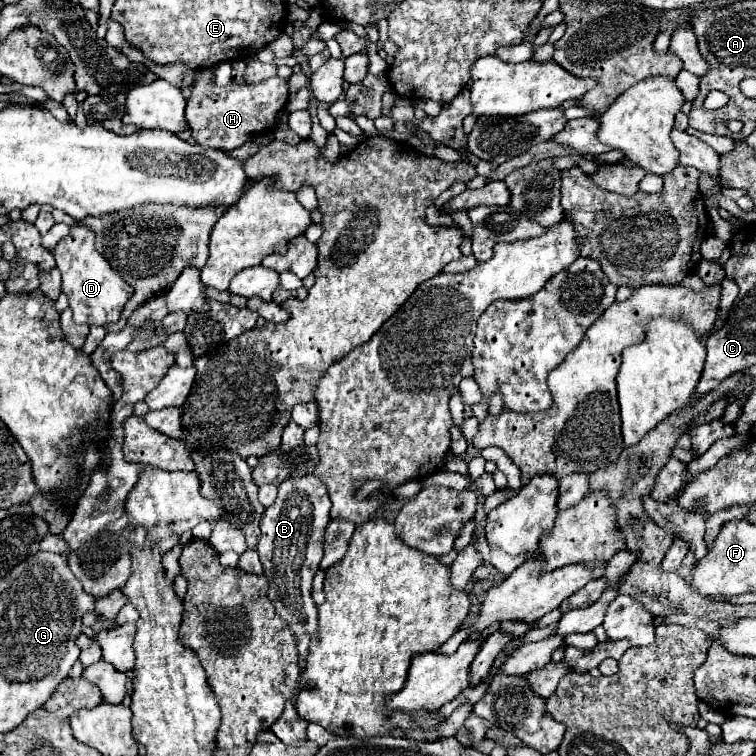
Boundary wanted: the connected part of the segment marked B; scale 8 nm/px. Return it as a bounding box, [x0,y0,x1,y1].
[257,475,331,667]

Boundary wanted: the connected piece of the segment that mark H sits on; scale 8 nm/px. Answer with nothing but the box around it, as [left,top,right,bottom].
[185,69,289,151]

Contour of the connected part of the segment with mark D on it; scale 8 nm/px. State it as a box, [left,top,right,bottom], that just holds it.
[53,223,133,327]

